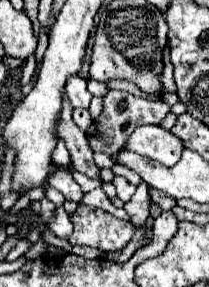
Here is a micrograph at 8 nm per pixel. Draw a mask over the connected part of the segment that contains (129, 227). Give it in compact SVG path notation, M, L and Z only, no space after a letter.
M79 205L77 213L71 217L75 231L71 235L71 245L89 245L105 253L123 249L135 235L135 225L113 217L111 213Z

